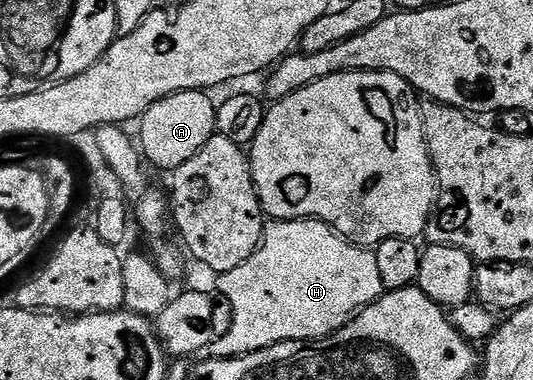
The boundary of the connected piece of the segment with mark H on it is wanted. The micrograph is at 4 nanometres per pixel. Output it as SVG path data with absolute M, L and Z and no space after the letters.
M317 218L268 221L263 228L263 241L255 249L253 256L249 256L249 260L245 260L245 264L218 275L217 281L219 281L219 290L223 293L224 300L231 305L231 327L228 328L227 334L220 333L215 341L211 343L209 354L212 358L239 358L243 354L252 354L258 350L269 348L273 344L281 344L282 342L312 342L315 338L324 338L333 332L337 332L366 306L378 302L385 293L381 284L381 272L377 268L377 256L374 249L358 246L356 242L347 241L336 230L332 230L331 227L326 226Z

